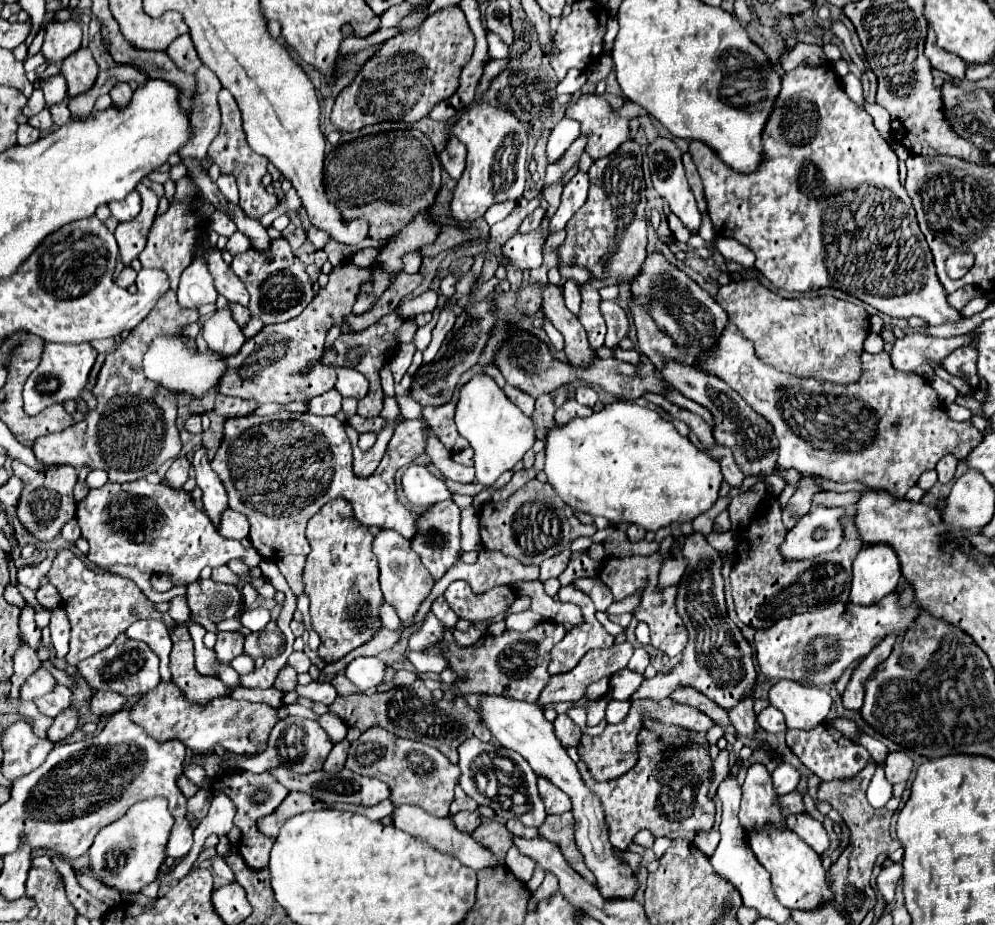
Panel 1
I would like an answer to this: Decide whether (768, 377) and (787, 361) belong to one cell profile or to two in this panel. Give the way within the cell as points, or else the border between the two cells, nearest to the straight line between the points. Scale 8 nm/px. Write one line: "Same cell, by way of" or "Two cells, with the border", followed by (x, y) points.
Two cells, with the border (739, 331), (748, 341), (752, 342), (755, 354), (760, 358), (760, 361), (776, 368), (779, 372), (799, 378), (819, 379), (823, 382), (837, 384)

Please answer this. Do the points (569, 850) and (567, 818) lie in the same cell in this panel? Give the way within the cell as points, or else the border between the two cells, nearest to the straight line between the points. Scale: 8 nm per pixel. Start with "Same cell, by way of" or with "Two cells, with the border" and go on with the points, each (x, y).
Same cell, by way of (565, 835)

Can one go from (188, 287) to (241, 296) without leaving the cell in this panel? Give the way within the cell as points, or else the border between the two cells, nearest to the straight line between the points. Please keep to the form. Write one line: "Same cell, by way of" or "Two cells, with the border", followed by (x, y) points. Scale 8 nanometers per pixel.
Two cells, with the border (211, 248), (205, 255), (205, 261), (207, 268), (211, 273), (211, 276), (214, 278), (215, 288), (217, 289), (217, 292), (220, 295)

